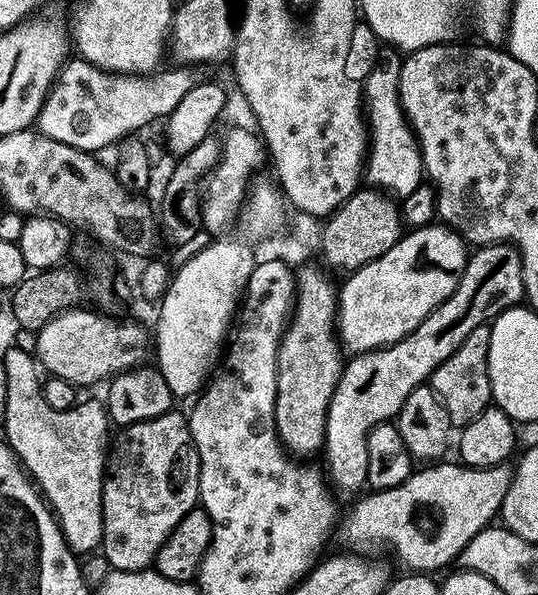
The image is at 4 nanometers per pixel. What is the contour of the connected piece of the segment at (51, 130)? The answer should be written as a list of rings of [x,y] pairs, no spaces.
[[[82,59],[68,60],[44,101],[37,120],[38,132],[57,143],[77,147],[92,155],[98,154],[98,149],[111,144],[114,146],[138,134],[135,132],[142,125],[158,117],[168,118],[185,93],[197,84],[196,74],[190,68],[175,67],[172,73],[163,72],[154,75],[109,73]]]

